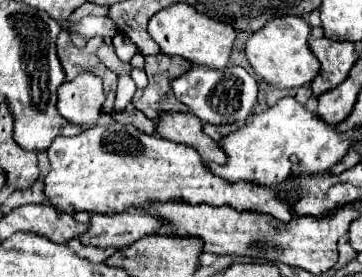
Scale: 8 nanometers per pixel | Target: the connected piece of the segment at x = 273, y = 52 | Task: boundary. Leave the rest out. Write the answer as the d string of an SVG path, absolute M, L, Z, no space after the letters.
M281 16L267 22L261 30L251 34L245 44L249 66L257 76L275 88L299 88L309 84L319 72L319 60L315 60L315 56L309 52L309 32L309 24L299 20L299 16Z

